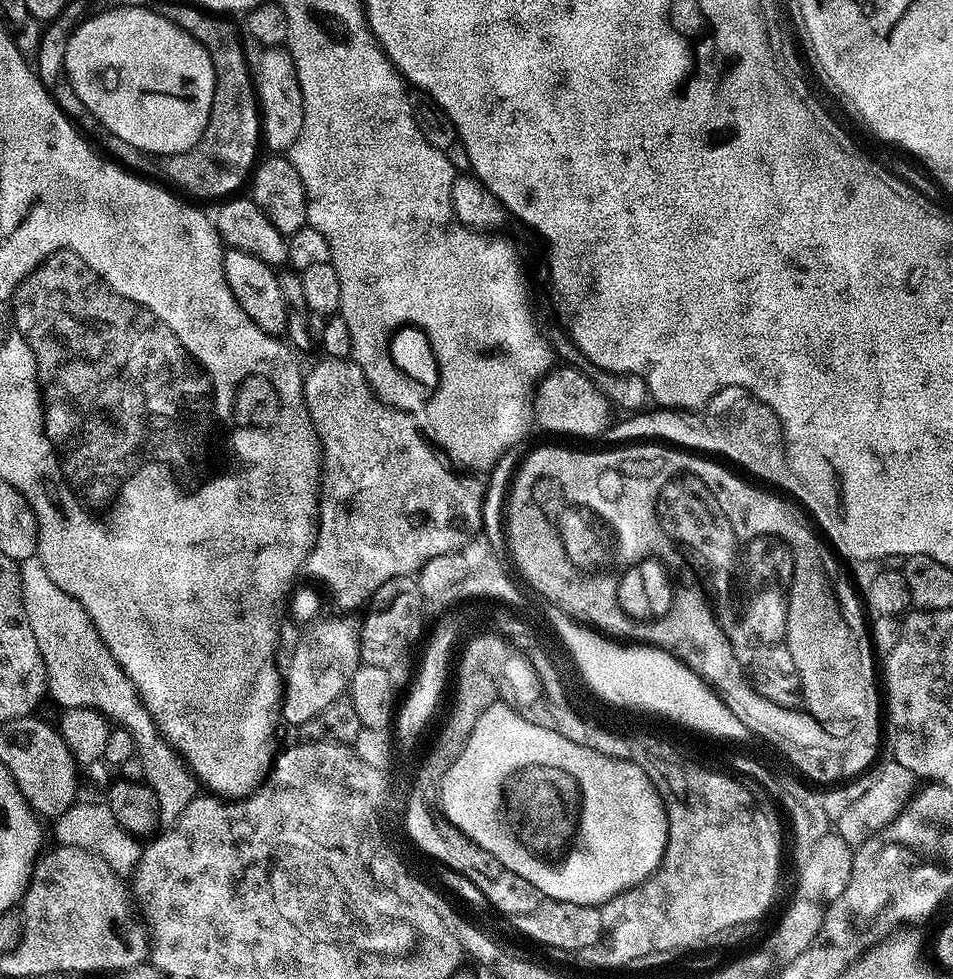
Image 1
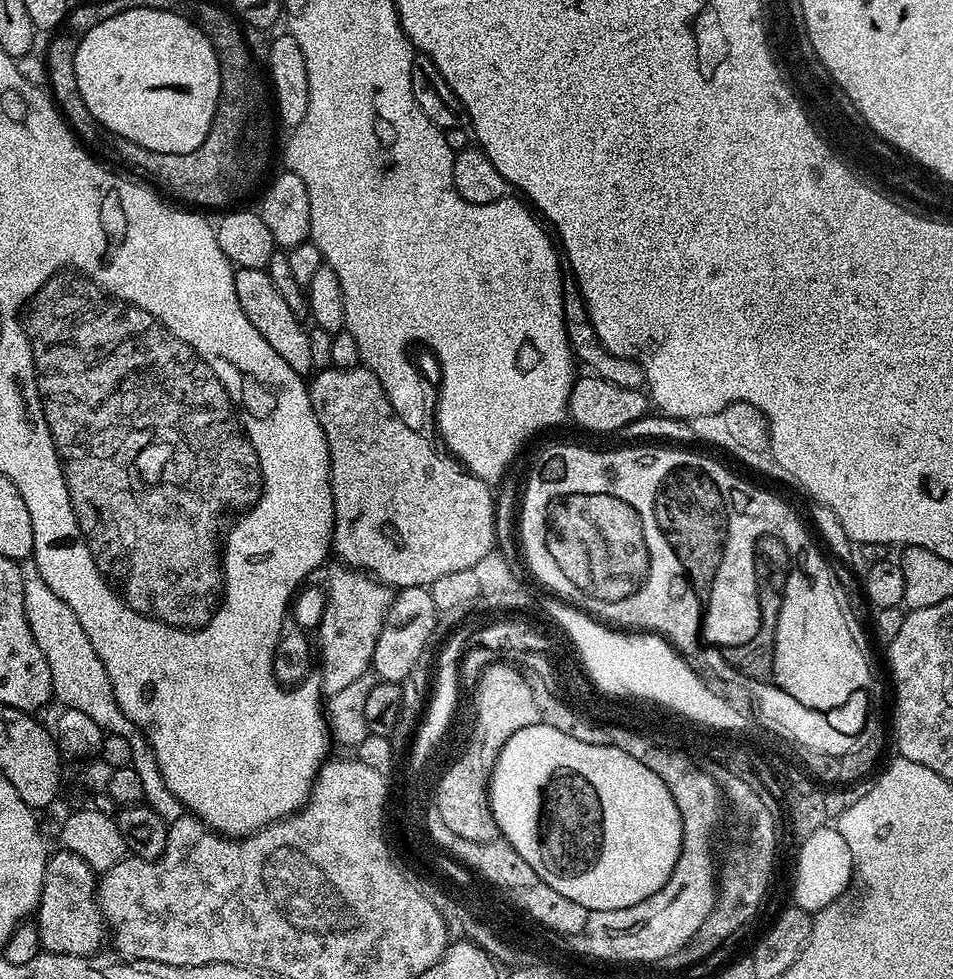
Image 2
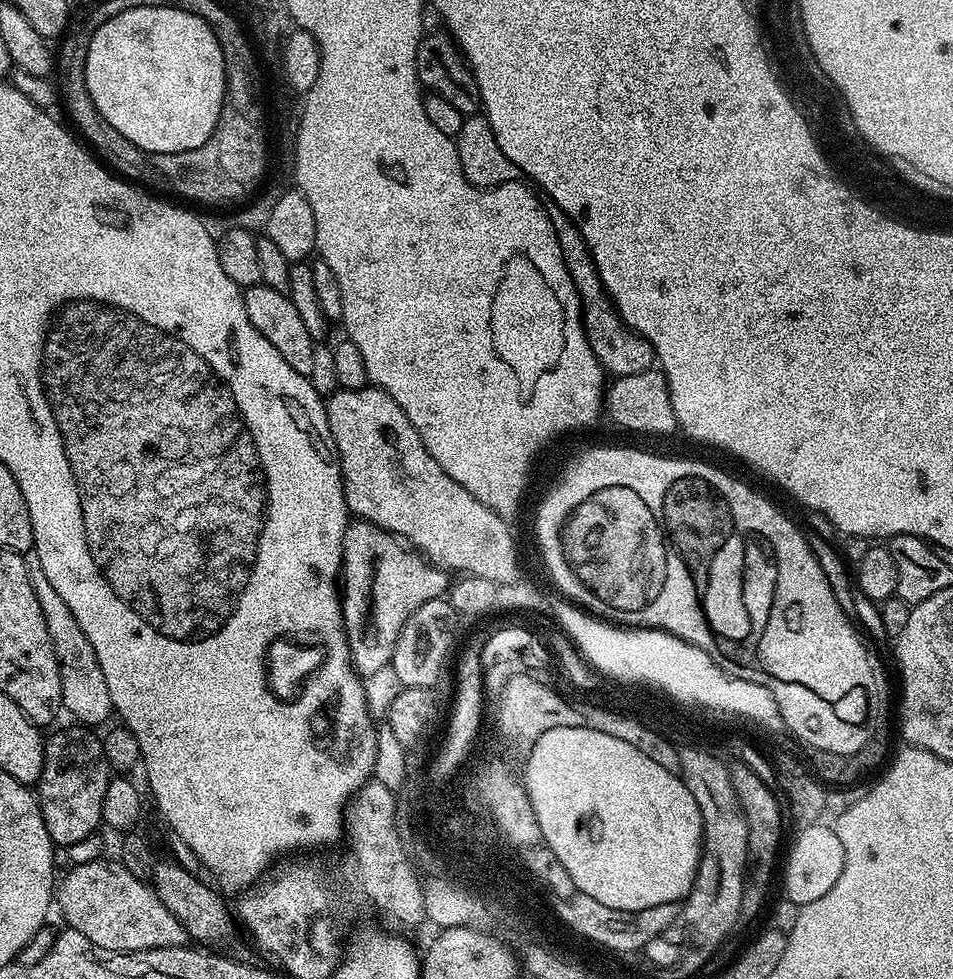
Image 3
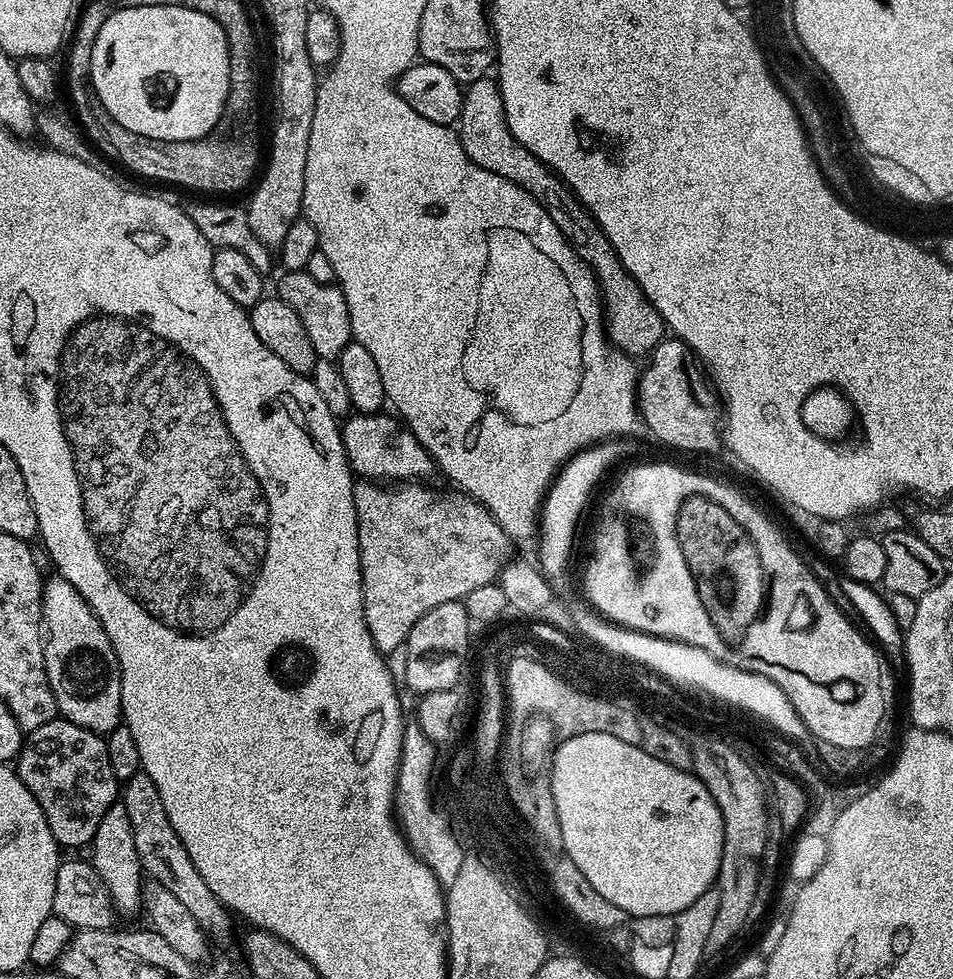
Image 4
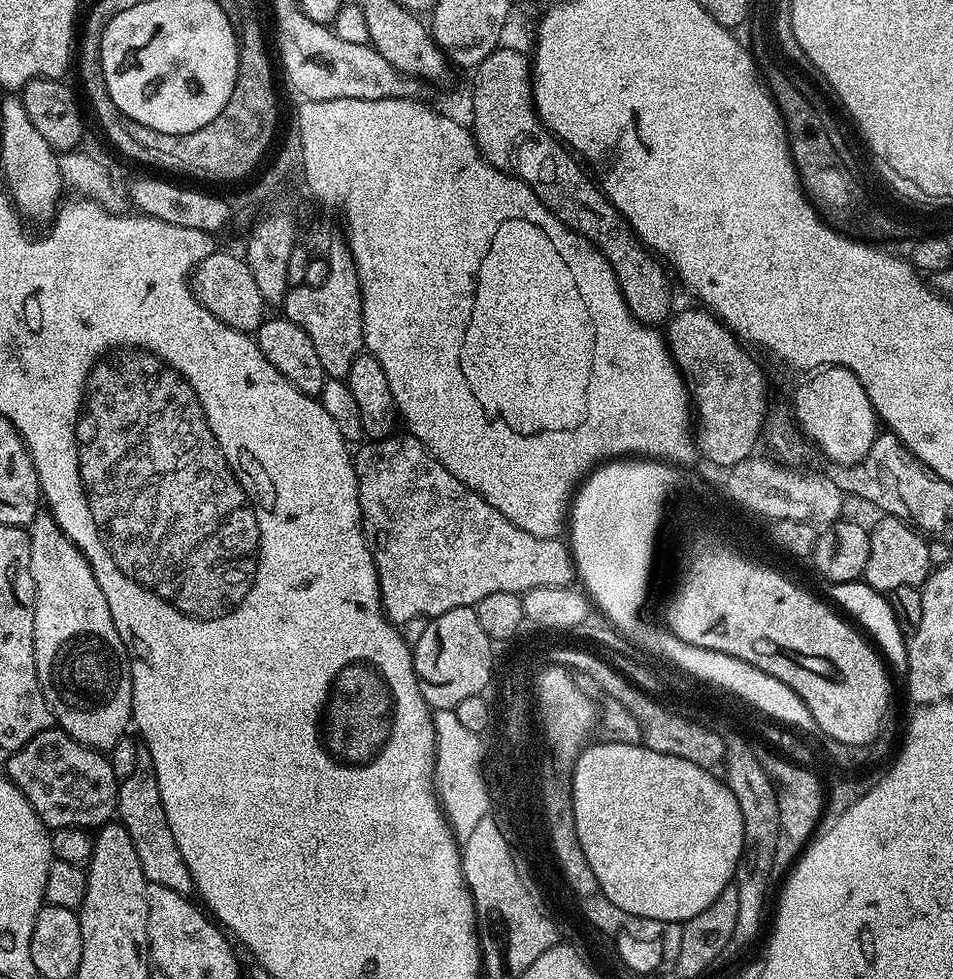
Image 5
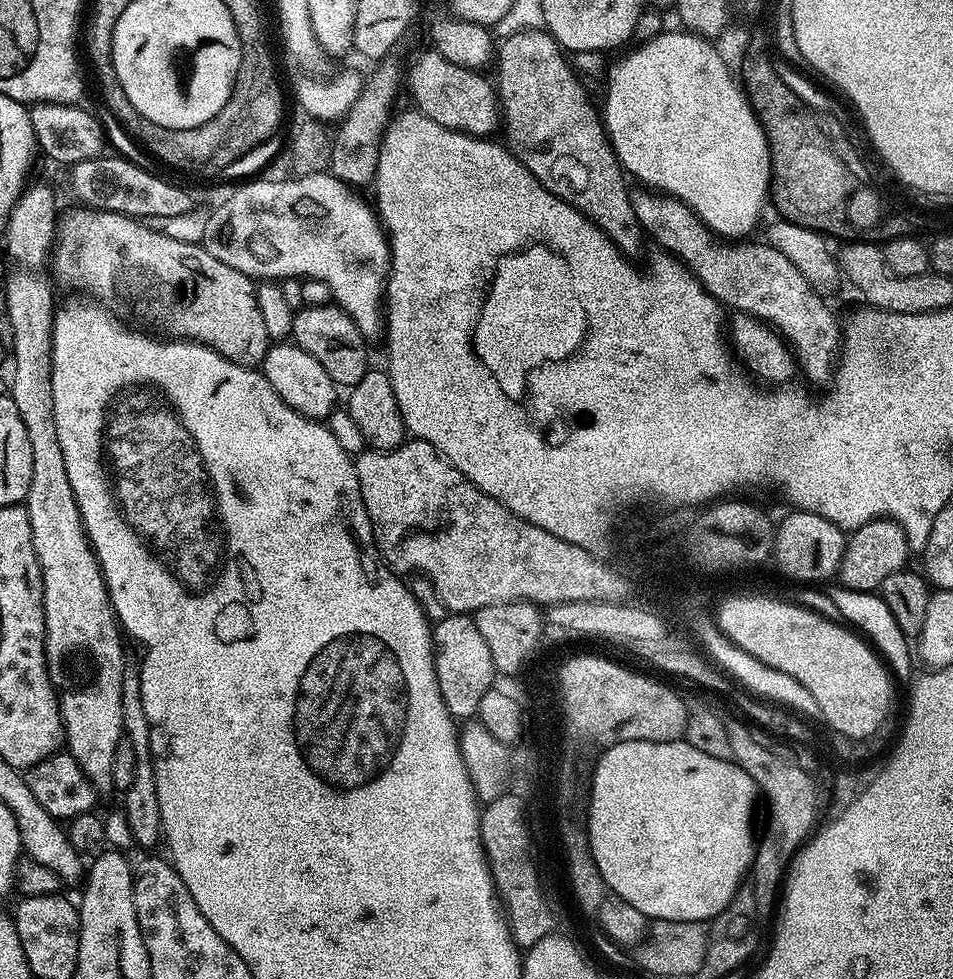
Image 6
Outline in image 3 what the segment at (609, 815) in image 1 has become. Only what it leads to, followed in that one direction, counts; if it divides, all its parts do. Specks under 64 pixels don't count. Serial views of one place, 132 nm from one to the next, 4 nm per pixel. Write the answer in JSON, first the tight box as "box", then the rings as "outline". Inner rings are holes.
{"box":[522,726,703,912],"outline":[[[562,726],[558,729],[546,730],[537,737],[527,749],[526,759],[522,764],[522,783],[528,792],[528,798],[533,806],[538,826],[540,827],[539,839],[548,844],[554,852],[554,857],[566,868],[577,892],[586,894],[590,898],[598,898],[602,906],[614,912],[644,912],[647,908],[663,909],[663,904],[672,904],[683,901],[692,888],[695,874],[698,870],[701,848],[703,846],[703,820],[699,813],[699,806],[694,800],[694,795],[686,788],[674,773],[666,770],[666,766],[658,766],[658,762],[646,758],[642,750],[634,750],[630,742],[622,742],[619,738],[610,738],[610,734],[602,734],[590,727],[575,728]]]}

